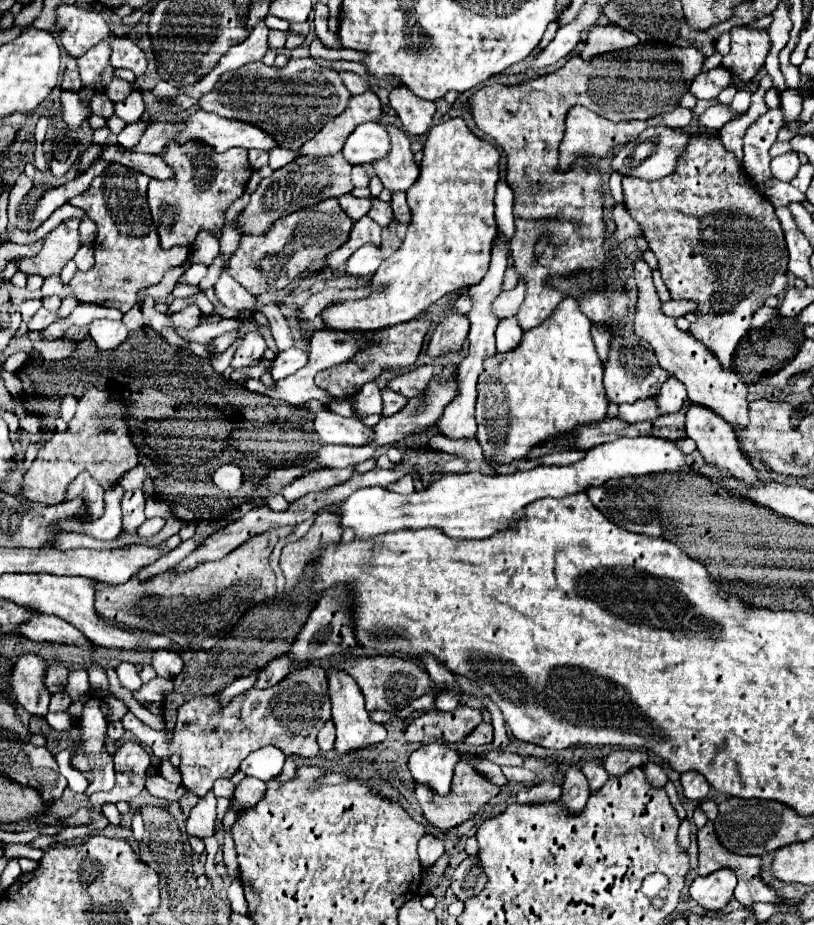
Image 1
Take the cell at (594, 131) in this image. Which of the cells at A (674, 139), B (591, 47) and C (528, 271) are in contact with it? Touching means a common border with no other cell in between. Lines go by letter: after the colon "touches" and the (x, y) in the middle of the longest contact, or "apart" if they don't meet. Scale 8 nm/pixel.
A: touches (643, 130)
B: apart
C: touches (603, 117)

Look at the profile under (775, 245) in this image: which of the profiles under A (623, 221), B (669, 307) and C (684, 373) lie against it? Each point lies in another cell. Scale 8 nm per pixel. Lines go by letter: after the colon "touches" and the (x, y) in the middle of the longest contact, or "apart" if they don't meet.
A: touches (632, 218)
B: touches (687, 301)
C: touches (708, 350)

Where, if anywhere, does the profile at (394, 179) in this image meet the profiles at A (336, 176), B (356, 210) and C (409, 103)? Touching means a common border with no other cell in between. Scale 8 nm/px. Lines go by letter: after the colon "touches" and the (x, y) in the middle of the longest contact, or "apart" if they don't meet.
A: apart
B: apart
C: touches (406, 132)

